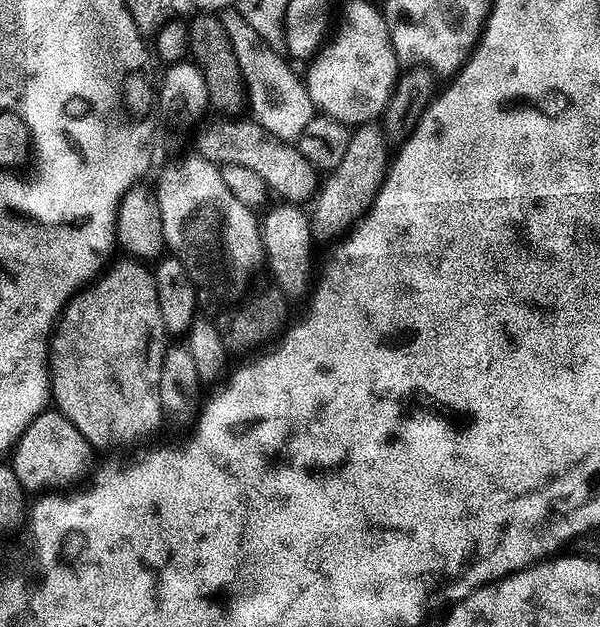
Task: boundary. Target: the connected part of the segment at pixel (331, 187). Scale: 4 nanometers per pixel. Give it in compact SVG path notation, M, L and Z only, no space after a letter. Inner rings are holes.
M366 122L364 126L356 127L347 140L347 153L343 160L328 171L329 178L320 183L311 209L311 225L313 237L318 243L328 238L340 239L349 232L369 213L373 207L379 188L385 183L385 175L391 161L390 139L377 122Z

